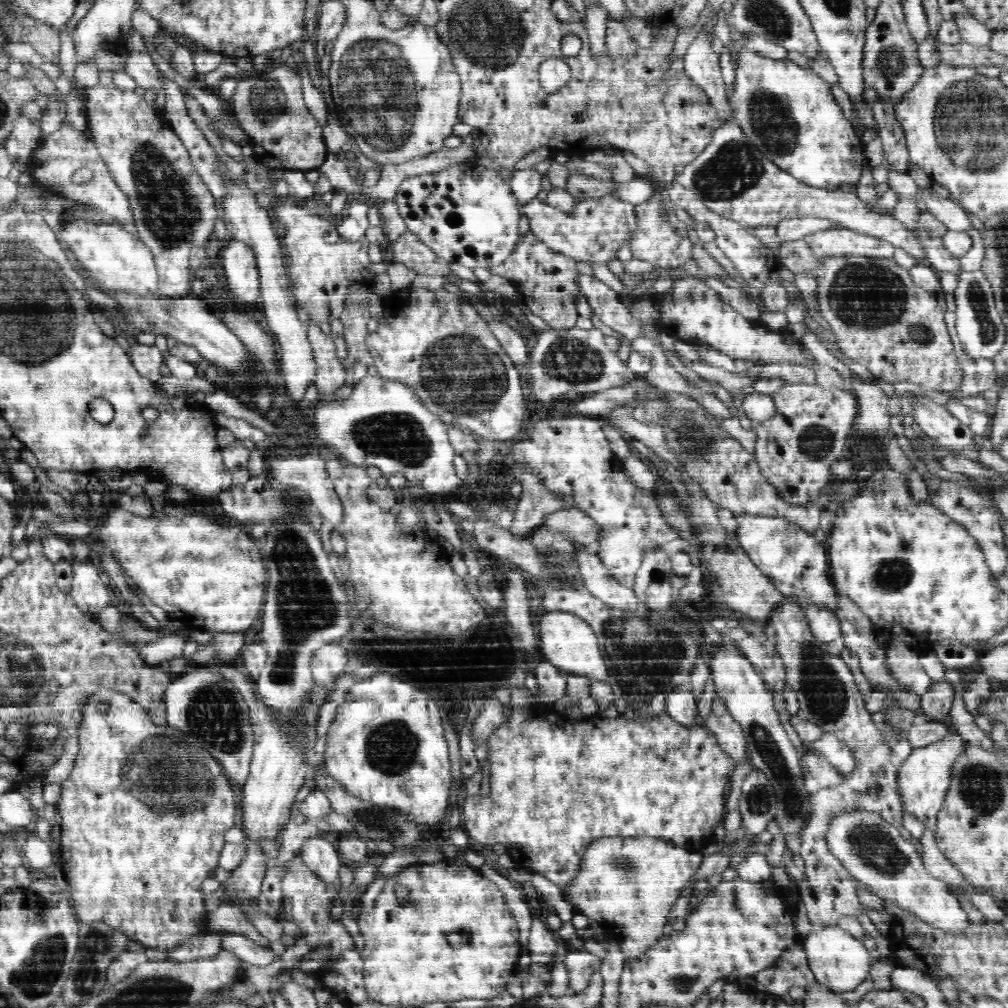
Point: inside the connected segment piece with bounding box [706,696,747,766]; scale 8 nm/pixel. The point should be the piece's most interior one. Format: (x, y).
(729, 732)

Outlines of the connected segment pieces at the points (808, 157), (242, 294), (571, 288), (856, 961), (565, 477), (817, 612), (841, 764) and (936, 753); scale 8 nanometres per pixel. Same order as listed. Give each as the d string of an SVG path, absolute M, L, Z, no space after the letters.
M742 47L738 63L732 96L728 101L733 108L733 120L750 142L778 168L785 169L792 177L810 187L836 191L846 184L857 186L862 169L868 165L863 152L865 143L836 103L832 95L833 86L815 72L804 69L787 58L772 60L754 49Z
M229 238L229 244L220 251L221 270L225 276L228 293L232 293L234 303L251 308L260 303L259 272L256 268L254 251Z
M528 234L520 239L513 256L500 266L490 266L491 274L505 276L514 282L516 295L520 295L532 315L540 317L551 329L570 329L576 326L579 314L576 310L575 294L579 288L575 283L579 274L577 262L551 250L544 242Z
M839 926L815 928L801 940L807 961L815 979L821 986L826 986L831 992L848 992L858 988L868 978L873 958L869 950L853 934L846 933Z
M548 416L538 422L532 422L525 427L522 434L510 448L507 457L500 460L505 464L506 471L512 462L526 465L531 472L537 474L548 492L555 494L558 500L574 502L571 508L577 508L587 514L600 528L597 555L610 574L619 580L624 587L633 588L636 574L646 550L661 548L667 542L678 538L678 531L666 521L658 501L652 492L636 486L621 470L621 463L612 454L608 441L604 437L602 426L604 420L601 416Z
M807 604L805 617L815 640L818 640L820 643L830 643L840 638L840 621L831 610Z
M824 731L822 736L810 744L808 748L828 760L832 766L837 768L844 779L847 779L855 769L855 760L851 750L841 740L838 740L834 733Z
M948 728L948 734L942 740L934 741L924 747L914 748L904 760L896 776L896 791L902 800L903 810L913 814L935 835L937 814L946 799L951 786L951 766L961 753L962 737L955 728Z

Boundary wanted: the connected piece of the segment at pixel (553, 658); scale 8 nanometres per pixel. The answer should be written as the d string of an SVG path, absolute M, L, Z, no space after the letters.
M550 612L540 618L538 626L540 626L539 651L542 652L548 663L568 672L568 674L608 680L609 676L606 676L608 669L604 666L605 661L599 652L599 645L596 642L597 636L594 636L593 628L588 624L588 621L580 620L570 612Z

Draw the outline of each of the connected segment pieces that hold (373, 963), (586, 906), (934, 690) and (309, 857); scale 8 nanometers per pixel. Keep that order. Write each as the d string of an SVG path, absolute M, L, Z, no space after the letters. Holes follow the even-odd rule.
M454 860L438 862L438 864L418 864L414 862L412 865L407 866L402 872L397 872L388 878L387 882L382 887L382 892L376 899L374 908L370 910L372 916L366 916L366 912L362 912L358 916L358 926L362 938L364 938L364 982L366 982L366 990L372 1000L381 1002L386 1005L421 1005L430 1004L430 1002L451 1002L462 1000L462 998L481 998L488 1000L500 996L502 992L506 992L506 984L510 982L512 974L516 974L516 964L520 958L520 944L518 944L518 928L516 922L508 910L508 905L502 897L502 891L498 886L484 877L478 869L473 867L464 867L458 865ZM396 886L404 886L409 890L409 899L407 905L400 905L396 898Z
M617 836L598 839L598 844L594 844L594 848L590 848L590 856L586 856L586 872L582 872L582 880L578 880L578 896L574 896L574 904L578 904L578 908L582 908L584 916L588 916L591 920L598 922L606 938L618 943L626 958L638 958L638 956L642 956L648 948L663 938L664 925L667 922L670 907L675 903L677 898L680 898L680 890L699 868L702 856L702 853L694 852L691 848L680 848L662 839L654 840L654 837L642 838L642 840L638 840L638 837Z
M946 680L936 681L929 692L920 695L920 709L924 713L923 720L941 722L952 708L952 700L956 694L954 686Z
M324 834L310 836L302 844L300 856L320 879L340 880L340 856L334 845L325 839Z

